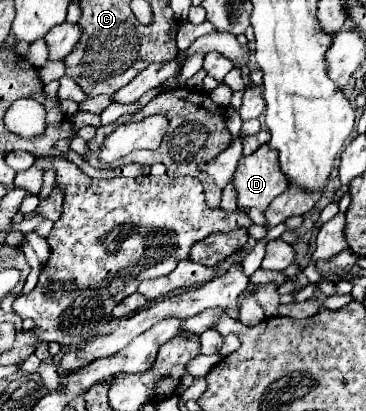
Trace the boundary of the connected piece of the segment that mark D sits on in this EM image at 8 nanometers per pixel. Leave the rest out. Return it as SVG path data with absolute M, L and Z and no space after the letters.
M268 144L250 156L242 156L232 184L236 188L238 208L258 208L262 212L288 188L288 180L278 166L276 150Z

